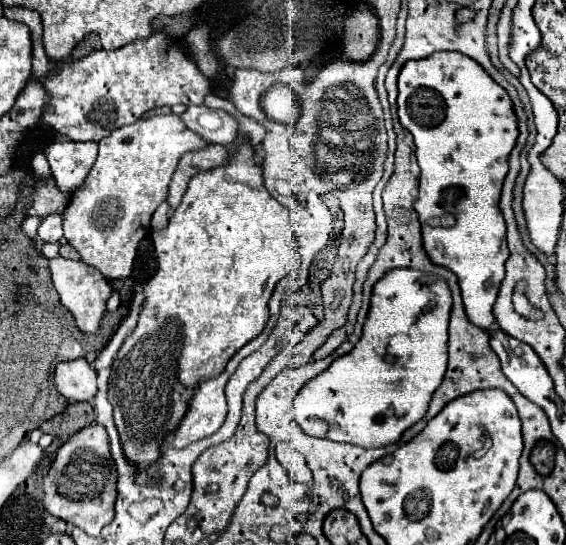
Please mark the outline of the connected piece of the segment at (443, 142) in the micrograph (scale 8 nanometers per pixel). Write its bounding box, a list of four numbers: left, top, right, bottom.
[398,52,518,330]

